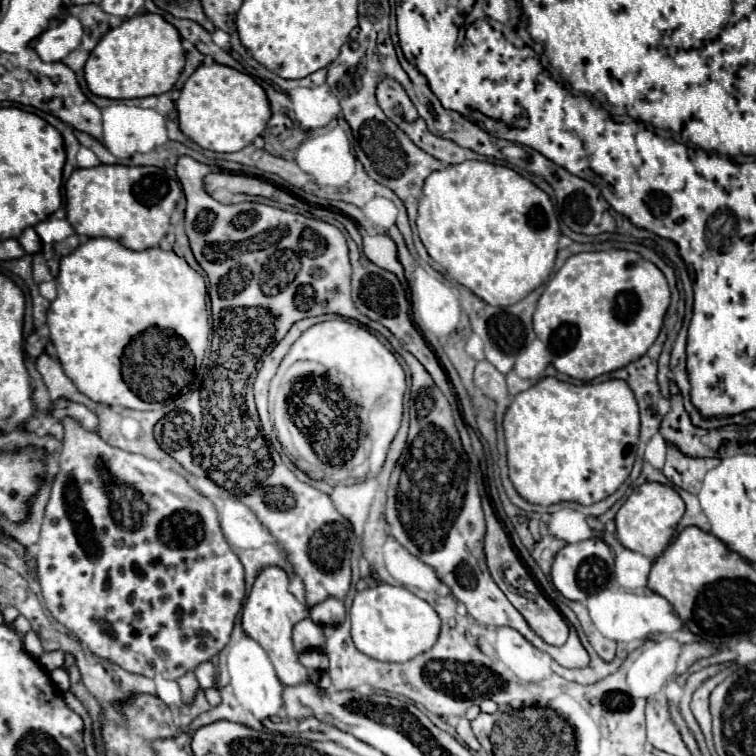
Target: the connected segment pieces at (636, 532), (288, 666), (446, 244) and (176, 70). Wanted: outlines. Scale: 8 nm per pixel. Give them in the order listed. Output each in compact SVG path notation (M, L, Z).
M642 483L616 513L616 537L626 549L656 559L670 545L682 515L684 501L672 487L662 483Z
M266 567L258 575L258 579L256 579L246 603L244 603L242 627L244 627L248 637L252 637L256 643L260 643L260 647L264 647L264 651L268 653L268 657L270 657L274 669L276 669L278 679L284 685L306 683L314 677L314 675L308 675L308 669L298 661L298 655L292 647L292 627L294 627L294 623L298 623L302 619L308 619L308 617L310 617L308 607L304 603L300 603L288 591L286 573L280 567Z
M464 161L464 163L458 163L458 165L450 165L450 167L442 169L442 171L430 173L430 177L424 183L424 193L418 199L416 227L418 227L418 235L420 235L428 255L436 263L440 263L452 279L456 279L460 285L468 287L474 295L478 295L482 301L486 301L490 305L514 305L520 299L524 299L528 293L538 289L554 269L554 261L556 261L556 253L558 253L558 239L560 239L560 225L558 225L558 217L554 213L550 197L542 189L538 189L532 181L528 181L526 177L516 173L514 169L510 169L506 165L488 163L488 161Z
M140 13L132 19L126 19L120 27L110 29L100 43L90 53L90 59L84 67L84 77L94 95L108 97L108 99L134 99L134 97L150 97L162 95L174 87L186 63L186 53L182 47L182 37L174 25L164 21L160 15L154 13Z

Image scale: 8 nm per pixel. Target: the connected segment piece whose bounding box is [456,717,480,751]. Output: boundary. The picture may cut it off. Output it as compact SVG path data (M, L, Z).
M462 717L462 719L458 721L458 725L456 725L456 733L460 735L460 739L462 739L470 749L474 749L474 751L480 749L480 743L478 743L478 739L474 737L472 727L470 727L470 721L468 721L466 717Z

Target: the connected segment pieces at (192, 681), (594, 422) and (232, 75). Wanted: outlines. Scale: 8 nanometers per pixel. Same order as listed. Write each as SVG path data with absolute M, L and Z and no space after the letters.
M186 673L184 677L178 679L178 683L180 683L180 689L182 689L182 701L190 703L194 699L196 689L198 689L198 681L196 681L194 673Z
M544 377L528 391L512 397L504 417L504 435L508 449L508 473L516 491L530 503L554 505L574 501L580 505L598 503L628 479L640 433L638 403L632 389L622 379L608 379L602 383L574 385L554 377Z
M220 63L200 65L184 83L176 107L182 133L202 149L218 153L244 149L266 129L272 117L266 91L250 75Z

